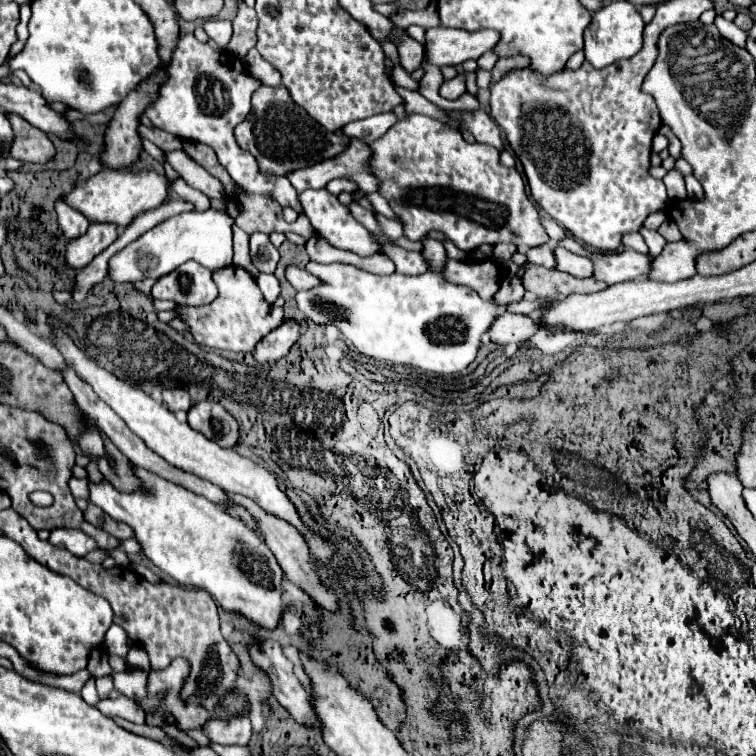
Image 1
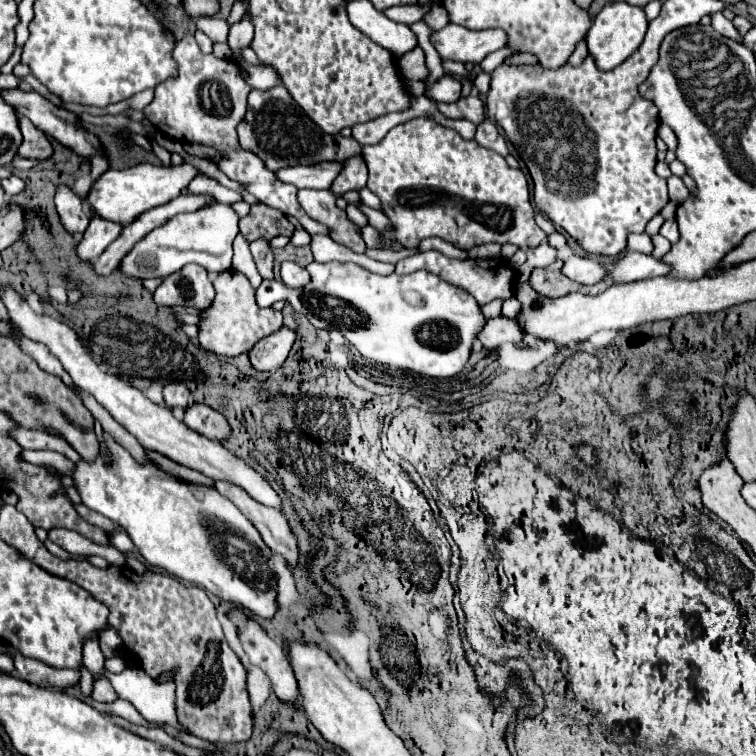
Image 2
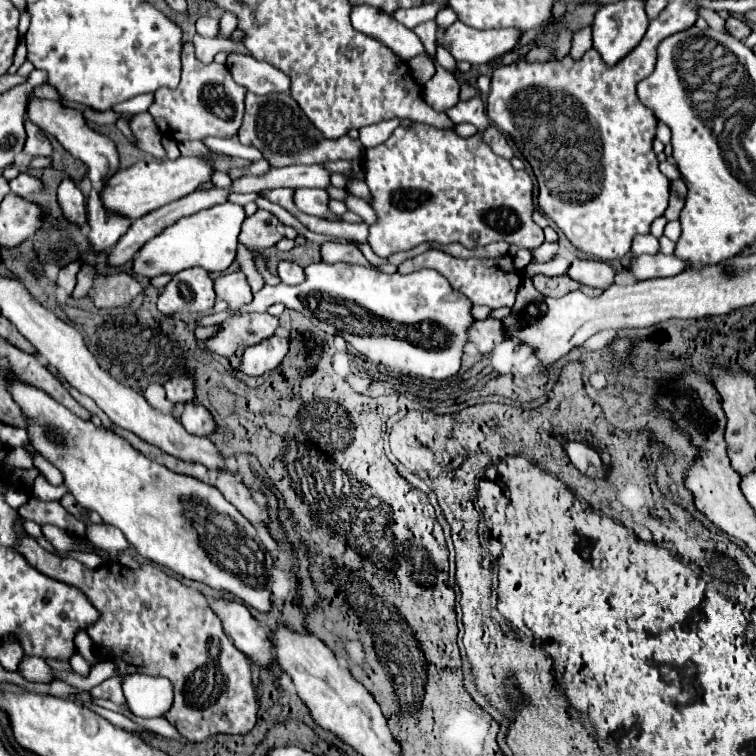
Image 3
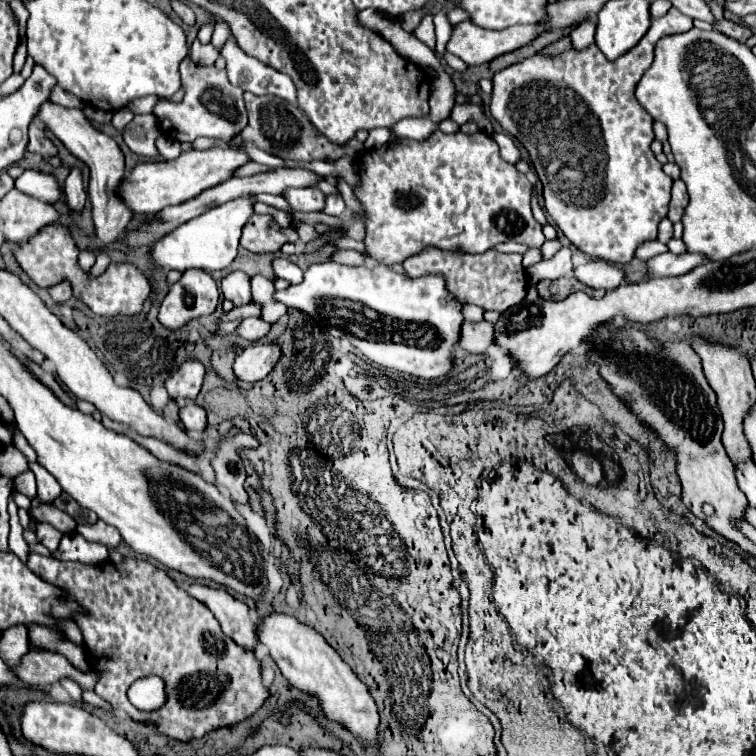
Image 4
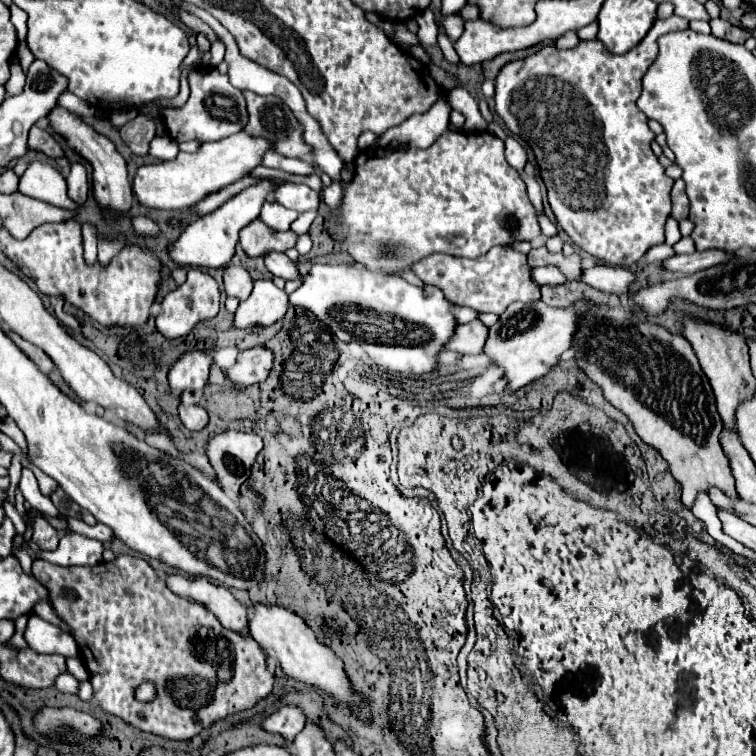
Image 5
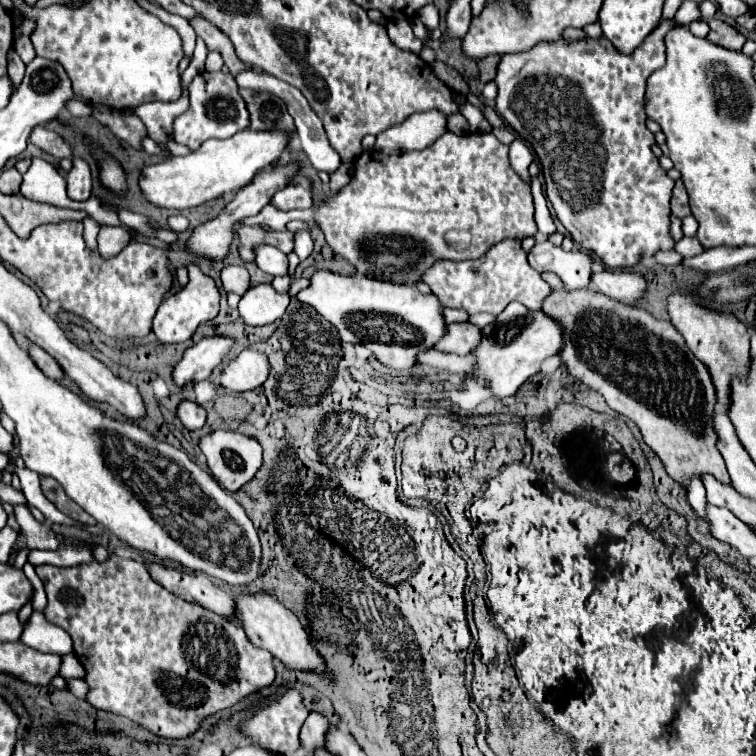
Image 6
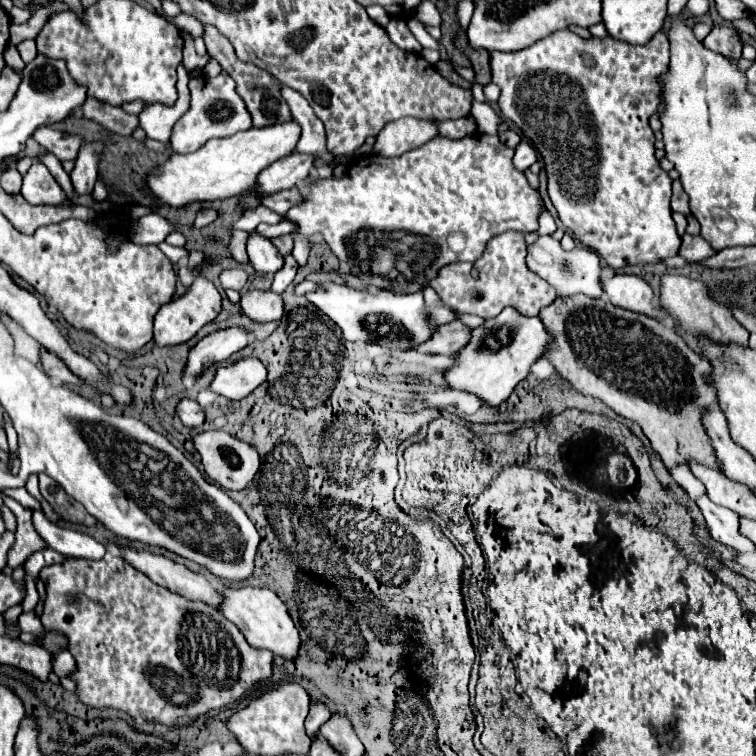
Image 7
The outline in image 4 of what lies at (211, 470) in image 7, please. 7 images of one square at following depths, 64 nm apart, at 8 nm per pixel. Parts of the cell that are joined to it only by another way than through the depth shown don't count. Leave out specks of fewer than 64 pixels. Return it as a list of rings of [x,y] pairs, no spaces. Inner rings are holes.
[[[234,434],[224,436],[218,442],[218,450],[212,458],[212,468],[216,470],[216,484],[220,488],[228,490],[228,496],[240,504],[248,500],[248,494],[244,490],[246,470],[240,458],[240,450],[252,450],[258,448],[258,438],[252,434]]]

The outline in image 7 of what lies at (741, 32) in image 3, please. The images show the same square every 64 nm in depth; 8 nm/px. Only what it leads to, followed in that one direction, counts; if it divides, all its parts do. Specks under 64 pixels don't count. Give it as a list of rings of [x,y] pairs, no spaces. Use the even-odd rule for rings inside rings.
[[[714,26],[712,32],[706,36],[702,42],[708,50],[714,50],[722,56],[728,56],[732,60],[738,60],[742,56],[742,40],[736,34],[734,28],[724,28],[724,26]]]

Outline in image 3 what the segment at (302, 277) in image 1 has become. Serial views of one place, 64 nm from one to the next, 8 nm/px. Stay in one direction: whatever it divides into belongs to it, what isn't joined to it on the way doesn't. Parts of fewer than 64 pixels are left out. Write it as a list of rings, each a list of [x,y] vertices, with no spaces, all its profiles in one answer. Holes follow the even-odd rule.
[[[282,260],[278,264],[278,276],[284,284],[302,284],[304,282],[304,270],[288,260]]]

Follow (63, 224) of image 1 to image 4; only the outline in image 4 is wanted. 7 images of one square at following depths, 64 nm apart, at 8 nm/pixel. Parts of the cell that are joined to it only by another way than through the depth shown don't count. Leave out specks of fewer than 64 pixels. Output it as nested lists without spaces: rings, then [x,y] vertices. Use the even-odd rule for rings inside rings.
[[[72,168],[66,182],[64,182],[64,192],[66,192],[66,200],[68,206],[72,210],[82,210],[84,202],[86,202],[86,190],[84,190],[84,182],[82,182],[82,172],[80,168]]]

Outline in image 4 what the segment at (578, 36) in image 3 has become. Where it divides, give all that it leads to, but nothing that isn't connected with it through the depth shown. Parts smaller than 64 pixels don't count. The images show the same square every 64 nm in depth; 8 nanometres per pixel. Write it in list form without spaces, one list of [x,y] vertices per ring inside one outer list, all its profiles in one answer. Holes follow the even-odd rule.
[[[588,20],[588,22],[580,24],[578,28],[574,28],[570,32],[574,48],[588,48],[594,42],[594,34],[596,34],[596,22],[594,20]]]

